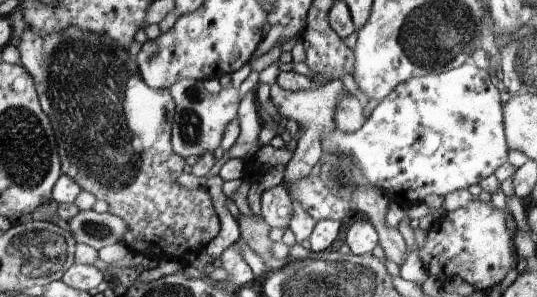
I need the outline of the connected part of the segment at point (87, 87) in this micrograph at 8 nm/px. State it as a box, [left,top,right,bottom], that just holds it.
[16,24,220,259]

